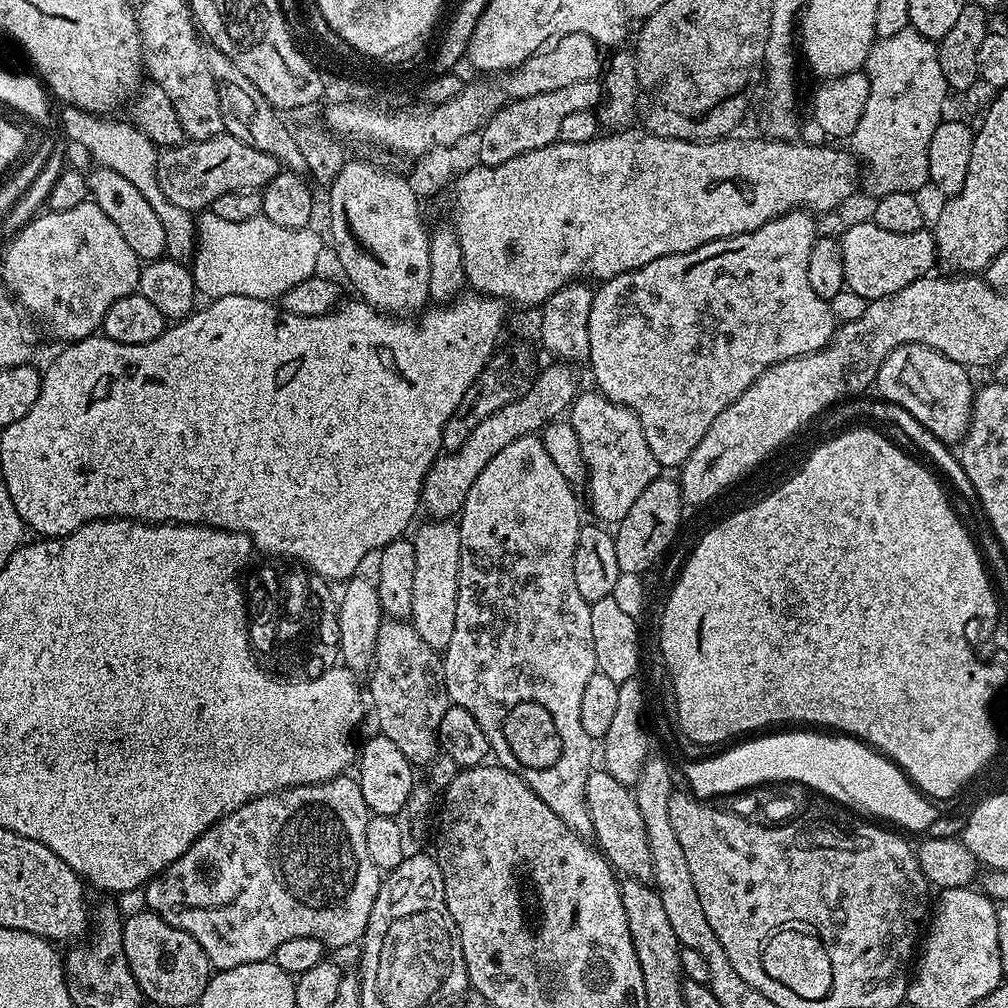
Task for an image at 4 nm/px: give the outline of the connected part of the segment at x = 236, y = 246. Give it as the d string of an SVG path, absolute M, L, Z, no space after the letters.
M211 210L205 211L199 217L196 226L196 250L190 261L197 293L212 300L223 296L245 296L269 302L275 301L291 287L317 275L319 268L316 267L320 264L320 251L326 248L326 244L325 241L324 244L320 241L320 236L314 229L312 226L298 230L290 230L286 226L274 226L274 222L267 220L263 214L246 222L226 222Z

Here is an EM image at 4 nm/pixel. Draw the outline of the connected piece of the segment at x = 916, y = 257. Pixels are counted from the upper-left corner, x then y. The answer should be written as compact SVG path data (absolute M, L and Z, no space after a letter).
M866 221L850 226L838 239L845 285L854 294L862 294L862 298L869 302L898 294L902 286L918 282L938 264L936 238L928 230L914 234L890 234L890 230L882 230L882 226Z

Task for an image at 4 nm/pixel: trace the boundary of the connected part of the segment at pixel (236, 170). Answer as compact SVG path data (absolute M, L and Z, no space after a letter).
M221 134L163 149L158 158L158 186L174 206L182 206L182 210L196 214L227 192L264 189L281 171L280 161L270 154L254 150L254 146L246 146L246 142L238 138Z

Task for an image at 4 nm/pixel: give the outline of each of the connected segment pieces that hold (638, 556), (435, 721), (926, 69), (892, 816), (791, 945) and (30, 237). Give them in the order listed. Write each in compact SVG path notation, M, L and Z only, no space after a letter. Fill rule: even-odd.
M658 478L642 490L641 496L634 501L634 506L615 525L614 535L618 550L618 566L621 573L640 576L647 568L656 564L656 559L667 550L680 528L680 515L686 511L684 496L680 493L680 485L675 479Z
M385 619L378 630L368 678L366 692L372 695L370 708L376 711L379 735L390 738L413 766L430 765L441 751L440 723L449 707L441 653L422 642L408 620Z
M915 30L899 32L894 38L886 38L885 40L877 39L872 45L866 71L868 81L870 82L870 98L866 98L866 110L862 110L862 119L858 121L858 127L854 129L854 134L850 137L850 151L857 161L862 165L862 188L869 196L877 198L886 194L894 194L895 192L919 193L919 188L923 184L929 183L928 179L928 147L930 146L930 138L934 138L934 130L940 124L944 112L944 99L950 96L950 89L946 78L942 78L942 62L938 62L939 47L933 41L926 39L922 34L918 34Z
M780 730L777 736L768 736L772 734L764 734L761 740L752 740L756 738L748 738L737 748L732 748L729 752L721 751L717 755L709 756L707 759L694 760L684 765L684 777L686 784L696 784L696 792L724 792L724 788L740 788L740 784L745 786L752 784L752 780L768 780L768 776L785 776L790 778L796 776L796 780L808 780L808 784L816 784L816 788L824 788L824 792L832 792L832 796L840 796L840 800L848 800L848 804L860 804L860 808L872 808L872 812L884 812L884 816L888 819L889 825L899 826L901 829L909 828L912 832L927 833L931 824L936 824L956 803L965 795L966 789L969 787L969 780L960 780L960 784L956 784L956 788L952 788L952 792L948 792L948 796L936 796L936 792L928 792L928 788L924 788L924 784L920 784L920 780L916 780L916 776L912 776L912 772L908 772L908 768L904 768L904 764L900 764L900 760L896 760L896 756L892 756L892 752L888 752L888 748L879 748L873 744L865 744L864 741L856 739L855 736L845 736L843 734L825 734L820 730Z
M778 922L766 930L758 942L758 958L764 970L764 980L772 980L790 990L798 1000L822 1002L830 1000L830 966L822 948L804 936L798 936L800 928L790 928L790 922ZM764 956L764 958L762 958Z
M94 203L43 215L34 217L5 250L2 280L17 305L29 317L37 316L60 342L84 340L103 325L106 310L118 298L139 289L142 262Z

